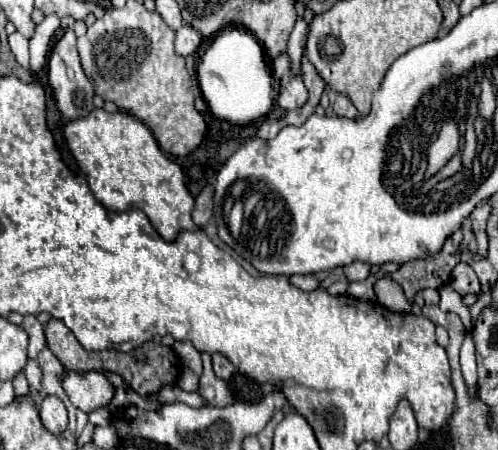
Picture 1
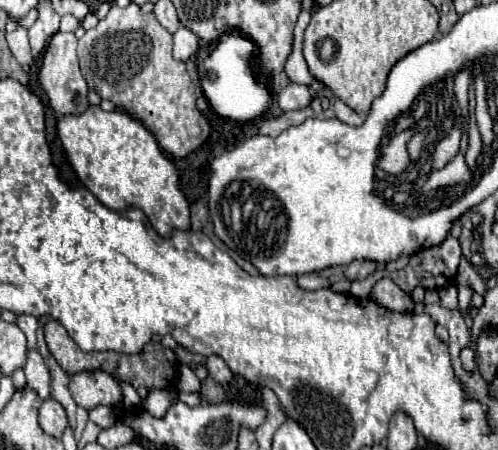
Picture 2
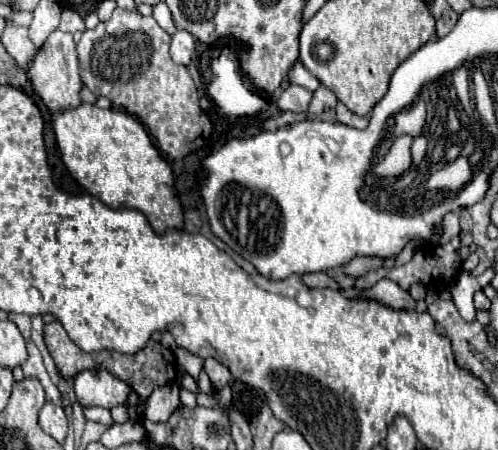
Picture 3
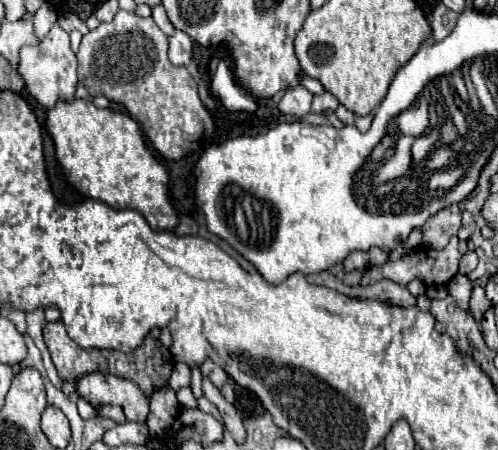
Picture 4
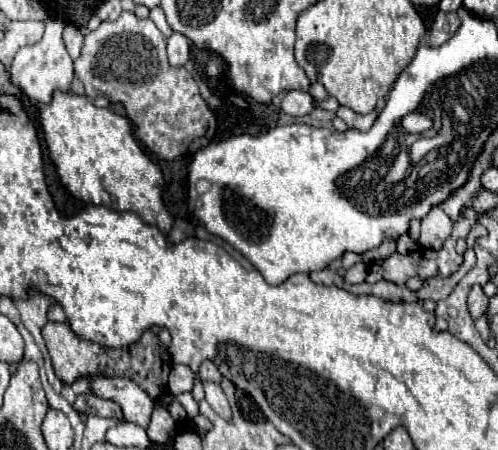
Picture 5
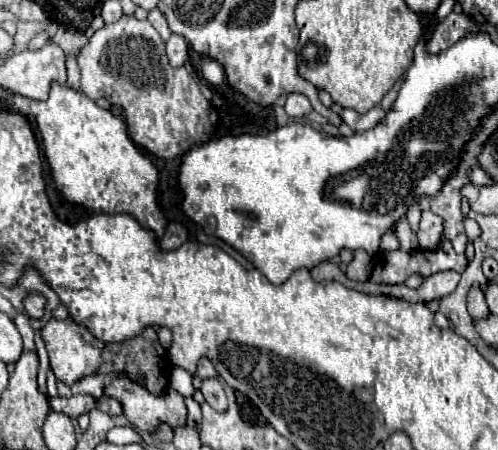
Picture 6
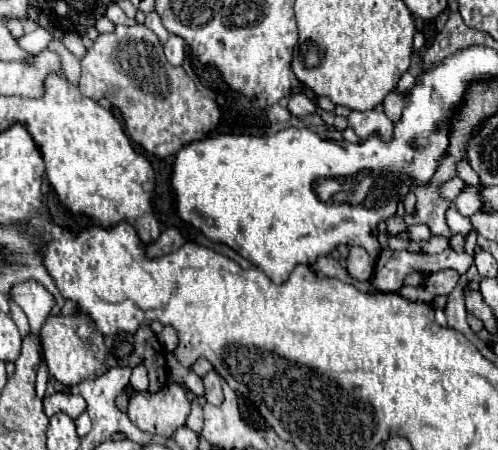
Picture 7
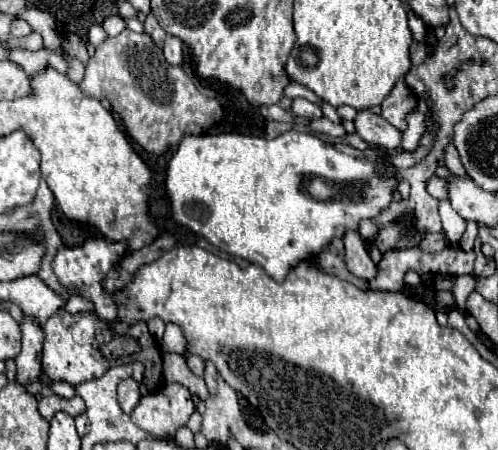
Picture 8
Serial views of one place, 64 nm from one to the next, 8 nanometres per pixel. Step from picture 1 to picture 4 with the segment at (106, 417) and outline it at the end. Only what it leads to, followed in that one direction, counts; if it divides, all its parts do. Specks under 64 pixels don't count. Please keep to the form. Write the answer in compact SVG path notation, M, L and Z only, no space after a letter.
M78 400L78 412L80 412L80 416L84 418L84 420L90 420L90 418L98 418L100 414L98 414L98 410L90 404L90 402L86 402L86 400Z

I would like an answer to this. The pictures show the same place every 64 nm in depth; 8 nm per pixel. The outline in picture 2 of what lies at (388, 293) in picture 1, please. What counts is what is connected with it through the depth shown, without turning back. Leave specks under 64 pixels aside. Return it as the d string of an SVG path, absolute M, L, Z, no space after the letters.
M382 278L382 280L378 280L374 284L372 298L380 306L384 306L384 308L388 308L392 312L396 312L396 310L398 312L410 312L412 310L412 298L406 292L396 290L396 284L390 278Z

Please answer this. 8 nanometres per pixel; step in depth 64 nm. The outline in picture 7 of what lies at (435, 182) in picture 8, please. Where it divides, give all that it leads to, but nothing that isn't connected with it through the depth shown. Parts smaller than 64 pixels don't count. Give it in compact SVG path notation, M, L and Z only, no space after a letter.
M452 178L450 182L446 182L444 186L442 186L442 192L444 192L444 196L448 196L448 200L454 200L462 190L466 190L468 186L466 186L466 182L462 180L462 178Z

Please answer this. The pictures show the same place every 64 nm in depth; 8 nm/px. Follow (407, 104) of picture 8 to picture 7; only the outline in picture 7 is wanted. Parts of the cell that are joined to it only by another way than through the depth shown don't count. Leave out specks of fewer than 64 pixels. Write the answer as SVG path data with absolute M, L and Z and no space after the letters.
M390 92L390 94L384 98L384 112L386 112L386 116L388 116L392 122L400 120L400 112L402 112L402 94Z

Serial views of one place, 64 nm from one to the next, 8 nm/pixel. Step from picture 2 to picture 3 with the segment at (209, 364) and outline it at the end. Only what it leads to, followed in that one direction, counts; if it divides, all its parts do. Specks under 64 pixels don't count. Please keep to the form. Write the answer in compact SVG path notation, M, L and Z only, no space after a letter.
M206 358L206 362L204 362L204 370L206 370L206 374L210 376L210 380L212 380L212 384L220 390L220 388L224 388L228 382L230 382L230 370L226 368L226 366L222 366L218 360L214 360L214 358Z

